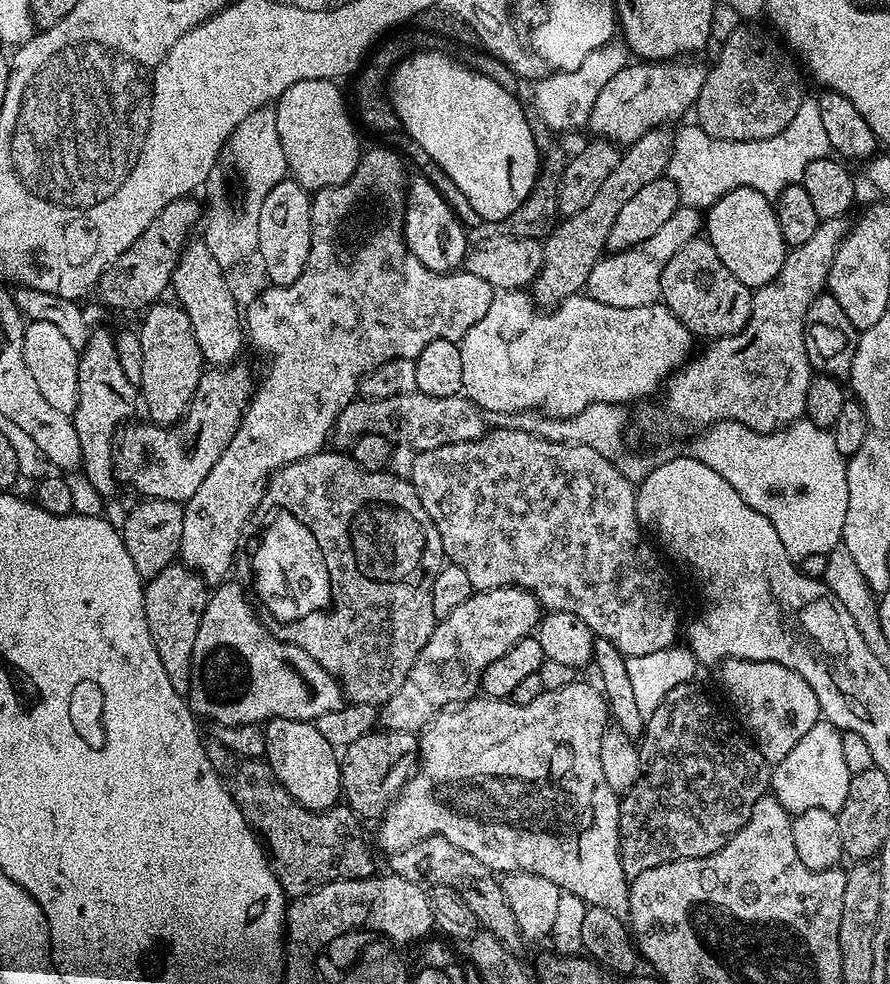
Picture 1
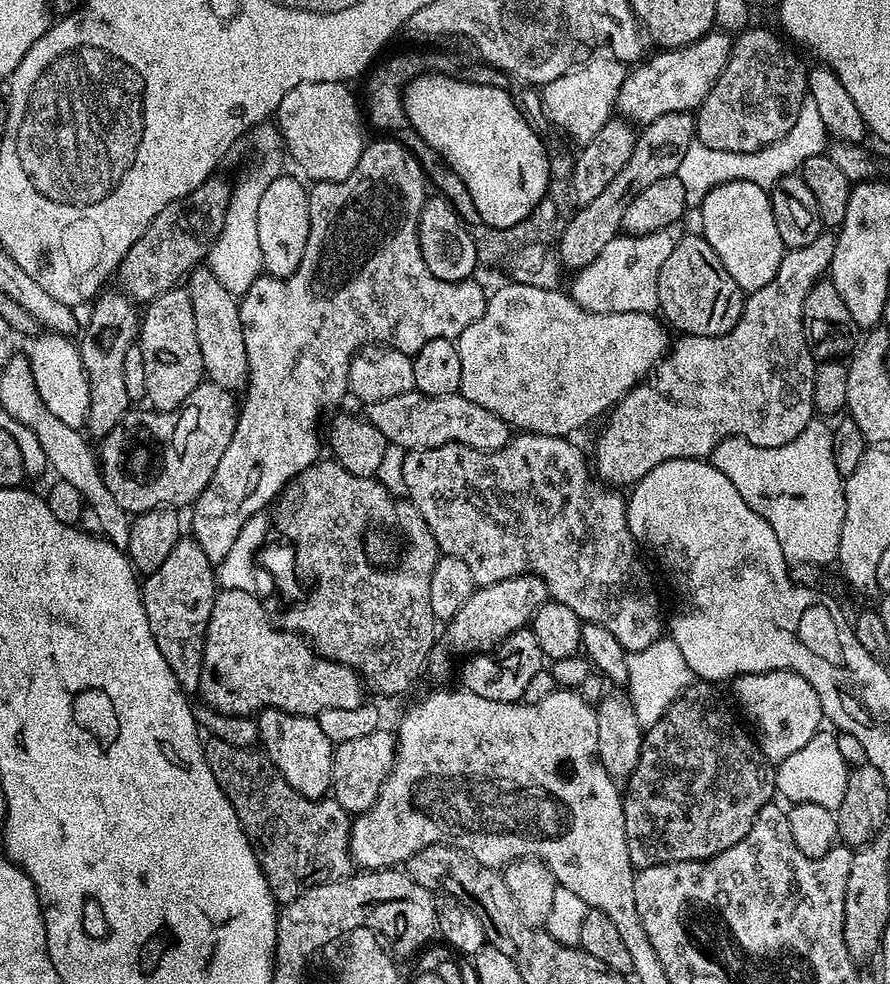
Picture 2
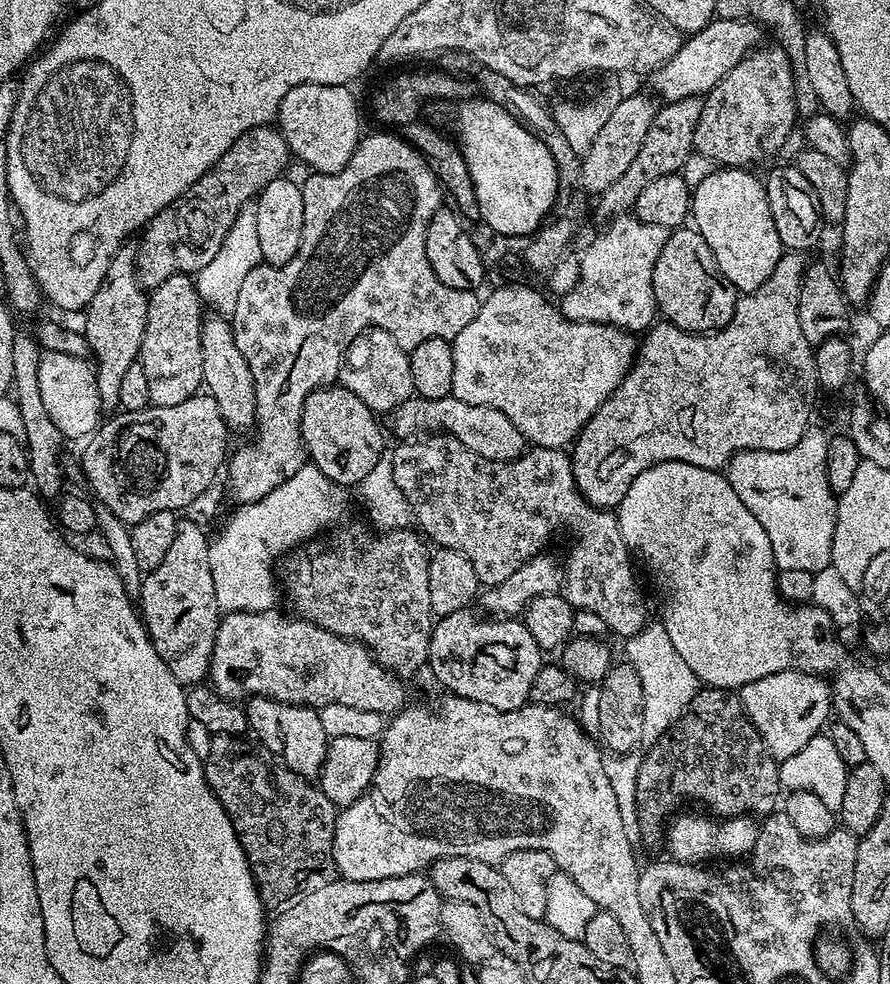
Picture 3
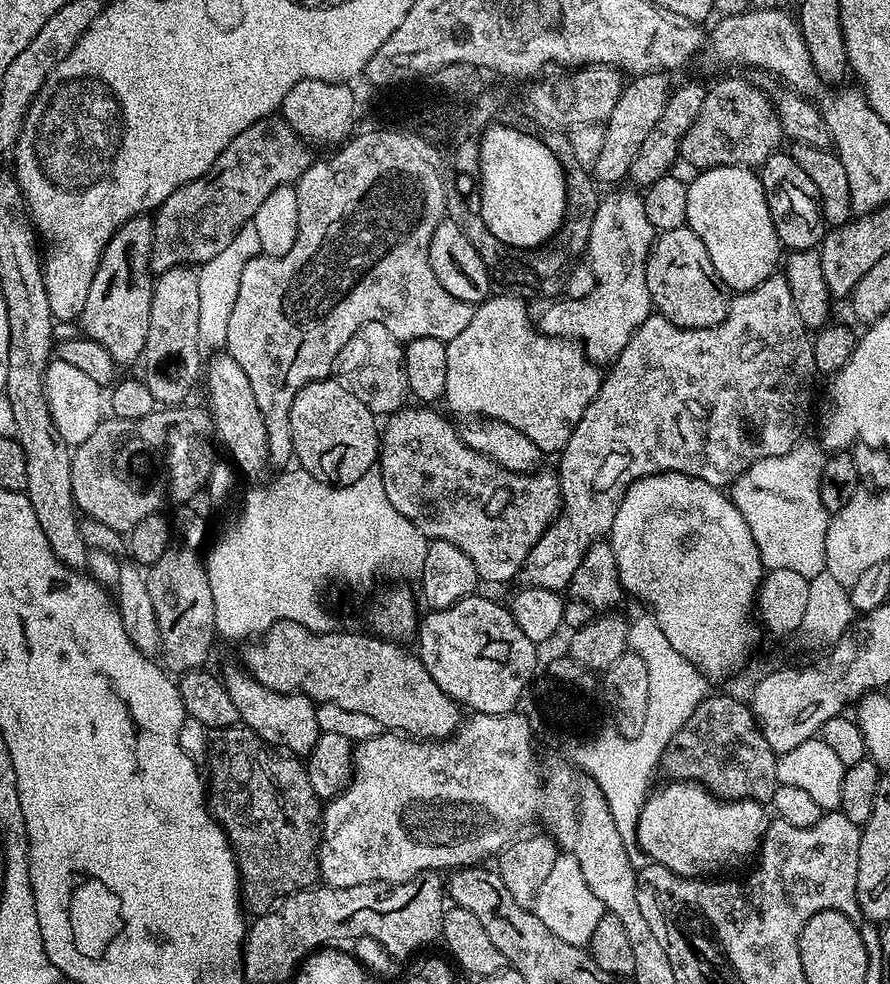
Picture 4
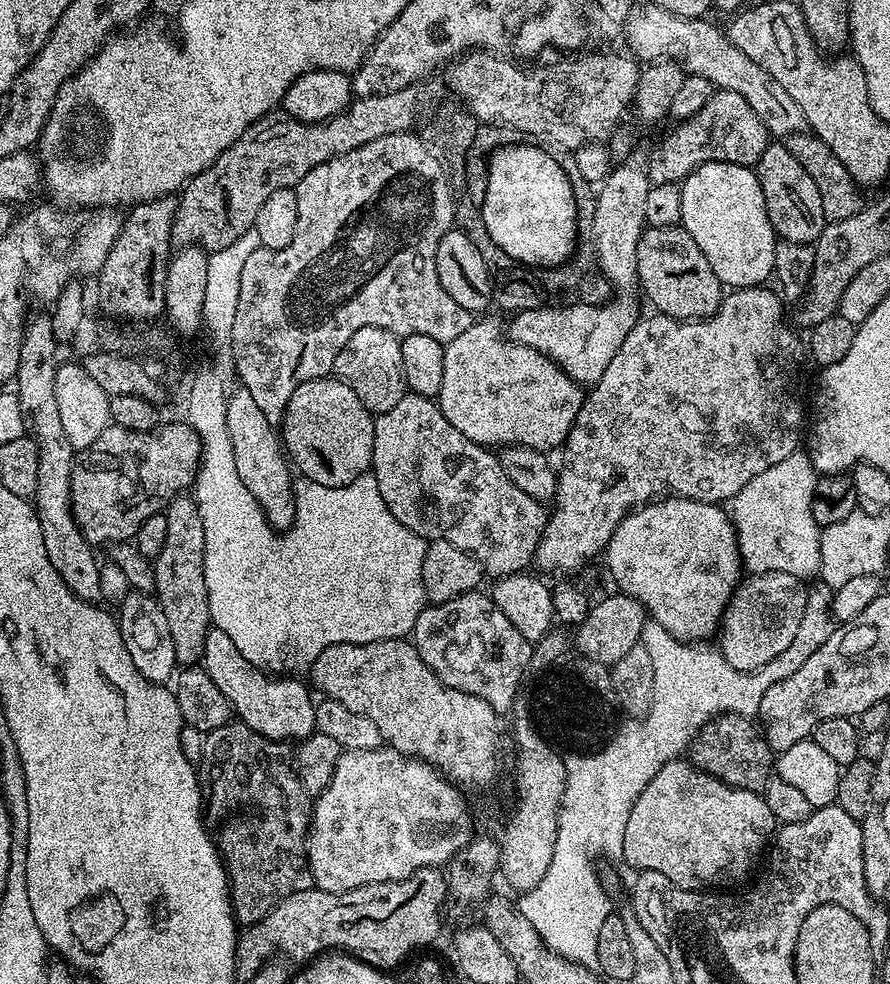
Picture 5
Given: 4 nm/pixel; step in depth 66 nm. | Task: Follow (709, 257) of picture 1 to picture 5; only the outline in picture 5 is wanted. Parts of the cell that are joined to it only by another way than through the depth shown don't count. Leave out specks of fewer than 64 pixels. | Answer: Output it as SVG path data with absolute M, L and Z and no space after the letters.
M681 225L645 229L638 244L638 276L641 293L646 294L661 315L675 320L708 319L720 309L726 295L706 256Z

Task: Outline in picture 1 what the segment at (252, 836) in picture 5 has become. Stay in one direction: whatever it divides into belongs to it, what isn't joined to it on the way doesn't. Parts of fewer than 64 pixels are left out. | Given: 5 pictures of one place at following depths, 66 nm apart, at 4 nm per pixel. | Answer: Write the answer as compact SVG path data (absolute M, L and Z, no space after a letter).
M211 738L204 740L204 749L230 798L234 798L238 810L242 810L246 822L270 853L285 897L304 896L335 880L364 880L377 871L372 852L360 833L361 821L347 803L341 802L324 812L311 812L286 794L286 786L278 782L263 759L242 758Z

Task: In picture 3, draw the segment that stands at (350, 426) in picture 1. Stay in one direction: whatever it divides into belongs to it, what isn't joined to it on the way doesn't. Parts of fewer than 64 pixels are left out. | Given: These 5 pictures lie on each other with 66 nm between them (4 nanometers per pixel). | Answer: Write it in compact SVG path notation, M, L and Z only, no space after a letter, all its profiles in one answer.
M414 394L400 406L394 406L392 412L387 413L386 428L391 435L393 432L394 435L400 436L396 438L447 434L458 438L458 442L462 442L466 450L474 450L474 454L482 454L482 458L491 460L516 460L526 451L523 434L518 430L518 426L514 426L514 422L510 422L510 418L506 418L506 414L502 414L502 410L494 410L494 406L462 402L462 398L453 395L427 400Z

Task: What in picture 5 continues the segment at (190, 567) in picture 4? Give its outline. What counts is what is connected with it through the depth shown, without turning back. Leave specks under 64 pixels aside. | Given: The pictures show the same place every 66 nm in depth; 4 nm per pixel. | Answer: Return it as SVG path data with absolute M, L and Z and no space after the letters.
M181 494L168 501L163 511L166 518L166 546L154 558L156 590L154 597L166 614L167 625L175 646L176 660L182 666L197 665L204 656L208 629L213 627L204 573L206 530L195 495Z

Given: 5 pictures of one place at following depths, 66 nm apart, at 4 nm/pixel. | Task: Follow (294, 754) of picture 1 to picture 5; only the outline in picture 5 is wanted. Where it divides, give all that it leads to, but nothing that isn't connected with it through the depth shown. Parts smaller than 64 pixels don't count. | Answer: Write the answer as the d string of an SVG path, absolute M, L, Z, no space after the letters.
M215 626L209 628L206 634L202 667L210 678L214 678L214 686L226 694L239 723L250 730L281 742L299 742L317 731L316 704L309 685L300 680L279 680L279 675L269 674L265 669L246 662L246 658L238 654L238 646L234 646L229 636Z

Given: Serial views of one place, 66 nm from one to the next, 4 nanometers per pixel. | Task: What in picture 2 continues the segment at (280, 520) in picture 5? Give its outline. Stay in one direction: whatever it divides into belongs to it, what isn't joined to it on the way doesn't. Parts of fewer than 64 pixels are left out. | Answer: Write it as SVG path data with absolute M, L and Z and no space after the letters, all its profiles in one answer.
M207 266L192 269L186 280L186 291L190 294L190 306L194 306L194 330L198 334L198 350L202 350L205 377L227 392L239 393L248 382L248 359L246 342L242 342L237 297L223 288Z

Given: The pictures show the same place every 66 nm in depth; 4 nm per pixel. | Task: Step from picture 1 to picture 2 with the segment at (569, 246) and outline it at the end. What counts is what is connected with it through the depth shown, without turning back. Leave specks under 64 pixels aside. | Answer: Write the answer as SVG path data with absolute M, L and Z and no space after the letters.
M675 112L662 114L662 118L654 118L654 122L643 125L639 129L634 154L626 161L626 166L614 174L613 180L588 204L579 205L576 213L568 220L564 233L560 236L558 257L565 269L579 270L590 266L598 254L616 236L621 235L626 218L626 210L630 202L646 190L646 186L654 186L658 178L675 176L681 165L682 157L690 144L696 140L696 117L692 112Z

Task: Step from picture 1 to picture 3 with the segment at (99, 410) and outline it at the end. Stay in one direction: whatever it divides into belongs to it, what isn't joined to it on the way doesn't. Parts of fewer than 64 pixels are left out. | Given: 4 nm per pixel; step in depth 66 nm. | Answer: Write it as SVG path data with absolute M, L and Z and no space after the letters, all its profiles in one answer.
M122 246L111 253L106 267L108 269L104 272L104 281L97 286L93 296L91 293L87 297L82 331L89 353L93 357L96 355L94 371L101 405L105 409L115 409L120 402L118 390L122 386L122 377L132 364L137 363L142 338L146 334L148 296L140 281L136 279L135 247Z

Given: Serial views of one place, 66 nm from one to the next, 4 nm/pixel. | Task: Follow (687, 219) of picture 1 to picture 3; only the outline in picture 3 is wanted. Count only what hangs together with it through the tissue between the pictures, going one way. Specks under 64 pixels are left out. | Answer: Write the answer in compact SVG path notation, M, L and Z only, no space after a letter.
M635 214L617 215L607 224L608 229L598 233L592 245L579 257L580 281L562 296L558 307L567 320L612 324L640 334L651 328L658 316L651 279L670 229L642 222Z

